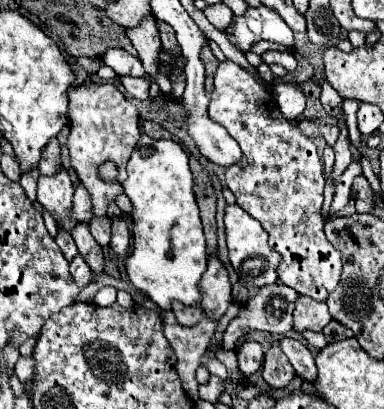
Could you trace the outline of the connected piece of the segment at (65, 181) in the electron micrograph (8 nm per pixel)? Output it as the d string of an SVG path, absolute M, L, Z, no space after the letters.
M60 168L54 176L38 178L38 202L56 220L58 228L66 230L68 234L78 224L78 220L72 216L72 194L74 186L64 168Z

